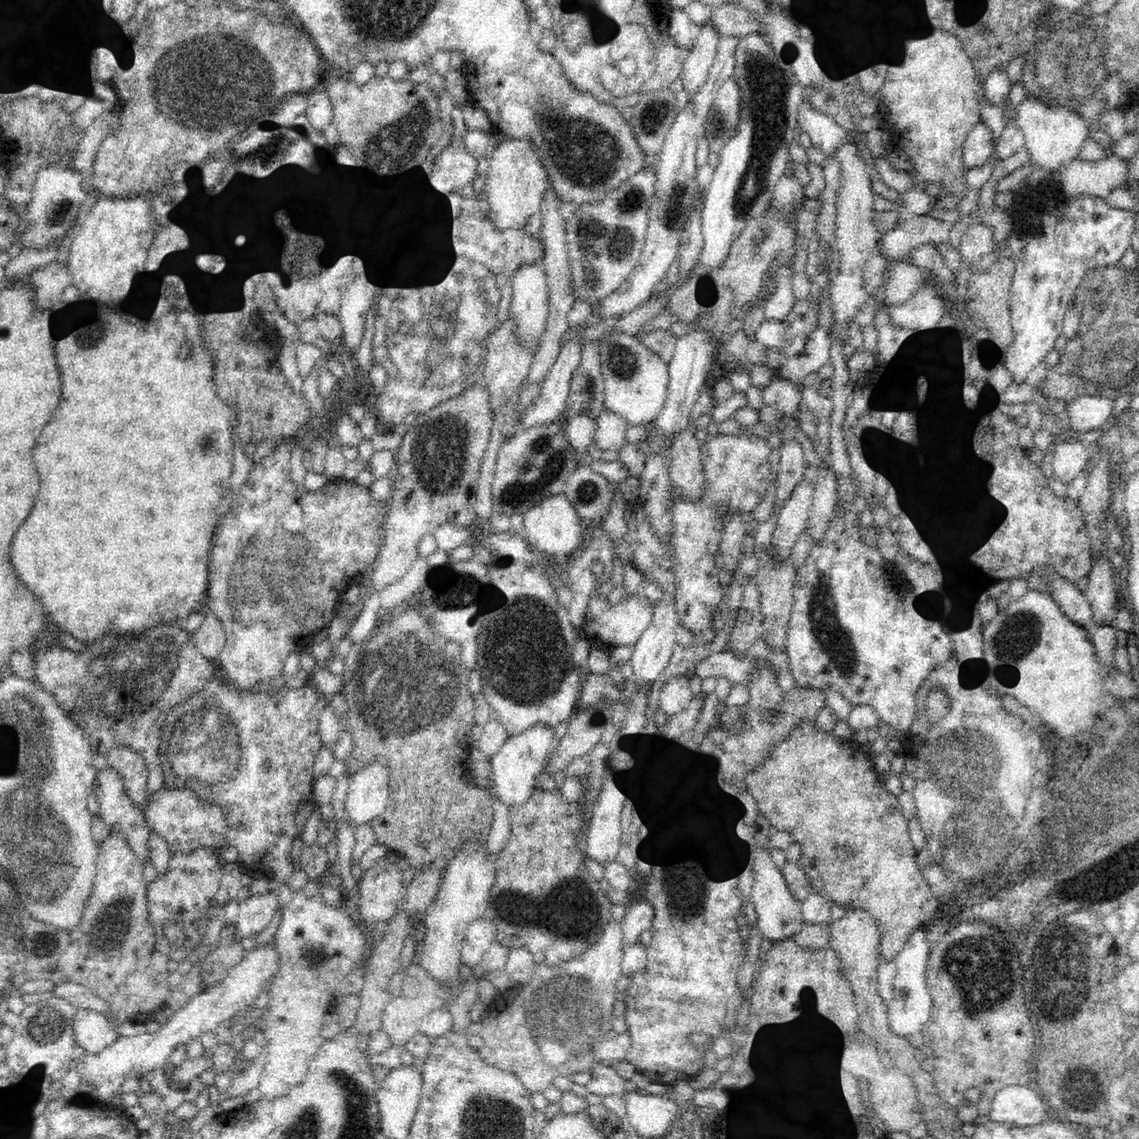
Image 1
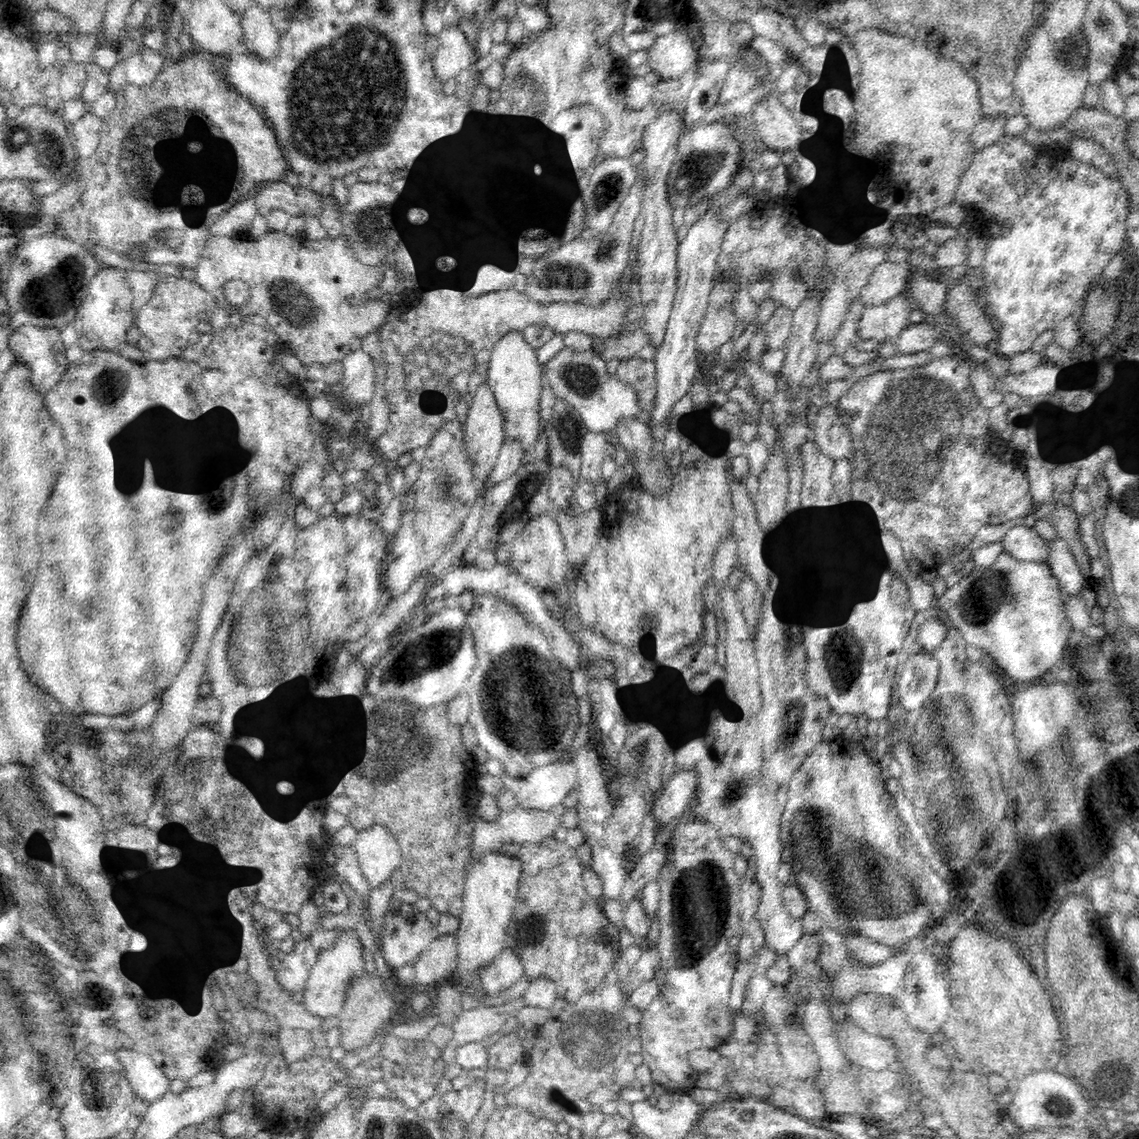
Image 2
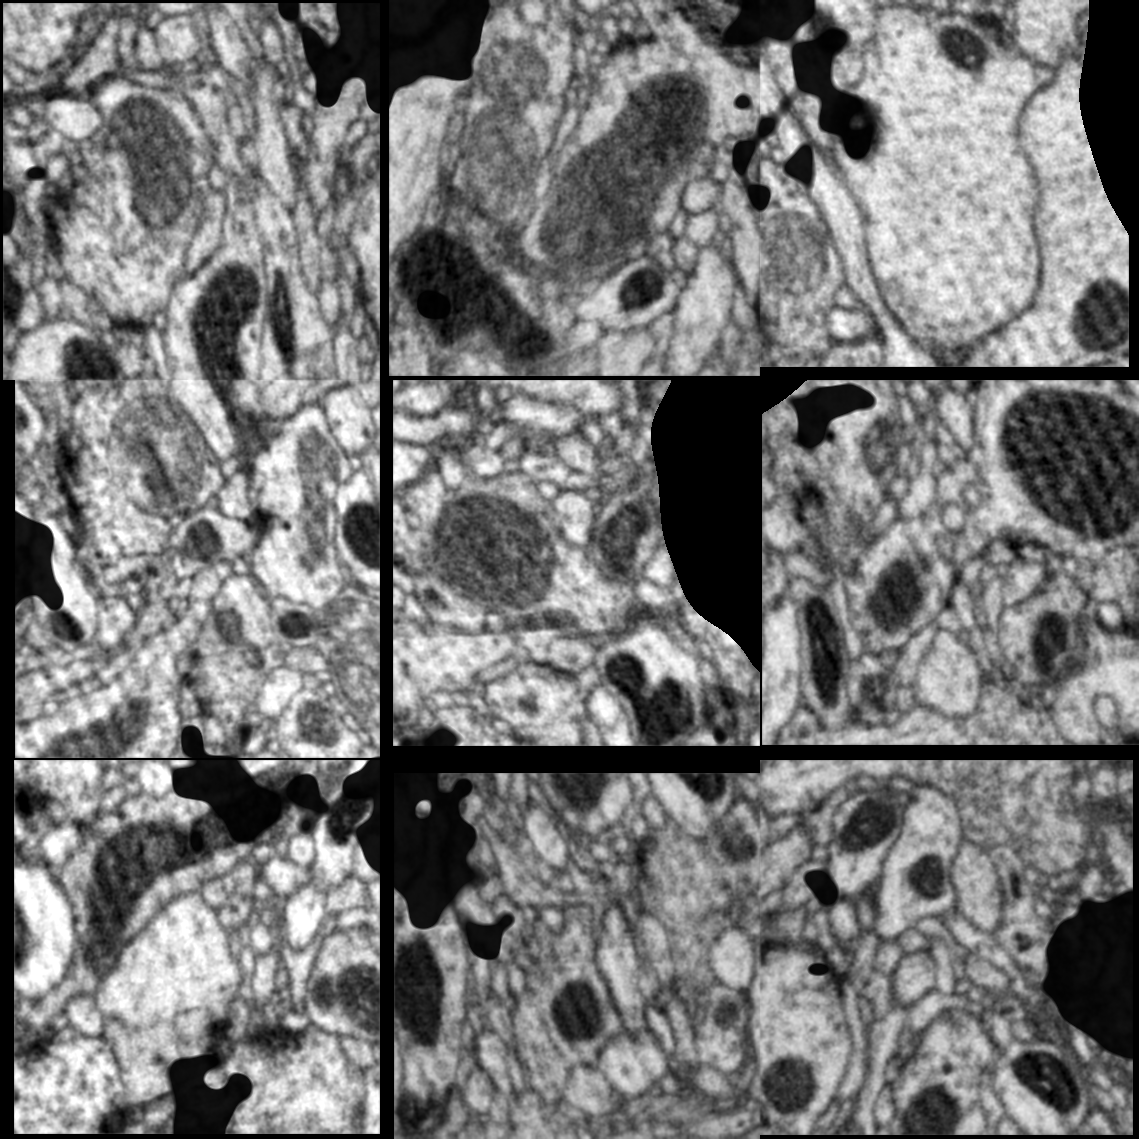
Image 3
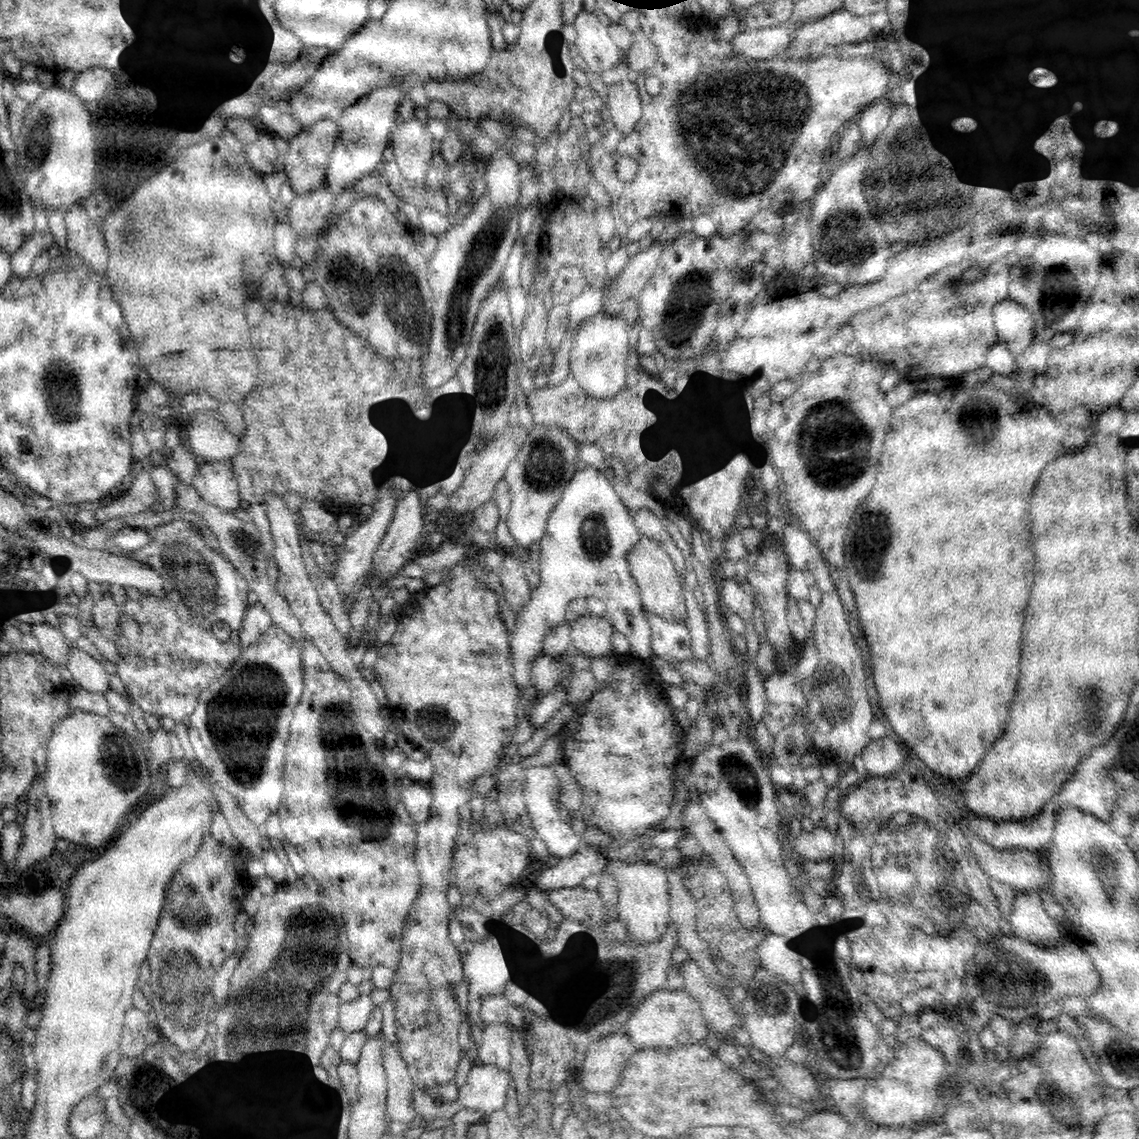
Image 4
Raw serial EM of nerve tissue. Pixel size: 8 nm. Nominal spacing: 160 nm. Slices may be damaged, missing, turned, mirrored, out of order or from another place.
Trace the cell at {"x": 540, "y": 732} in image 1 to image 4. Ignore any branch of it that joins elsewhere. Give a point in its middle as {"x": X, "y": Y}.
{"x": 551, "y": 820}

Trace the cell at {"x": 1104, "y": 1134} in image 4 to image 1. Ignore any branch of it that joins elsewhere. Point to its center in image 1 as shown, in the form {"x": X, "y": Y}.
{"x": 92, "y": 1033}

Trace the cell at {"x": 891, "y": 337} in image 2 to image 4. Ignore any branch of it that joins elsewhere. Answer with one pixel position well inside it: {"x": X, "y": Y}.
{"x": 216, "y": 484}

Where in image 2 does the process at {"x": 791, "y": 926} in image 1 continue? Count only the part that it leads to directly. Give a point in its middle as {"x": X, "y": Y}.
{"x": 746, "y": 791}

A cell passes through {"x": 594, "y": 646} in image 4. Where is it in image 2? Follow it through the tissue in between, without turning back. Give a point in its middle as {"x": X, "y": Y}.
{"x": 539, "y": 554}

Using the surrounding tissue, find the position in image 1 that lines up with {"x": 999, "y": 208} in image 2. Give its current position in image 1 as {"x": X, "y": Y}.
{"x": 1008, "y": 214}

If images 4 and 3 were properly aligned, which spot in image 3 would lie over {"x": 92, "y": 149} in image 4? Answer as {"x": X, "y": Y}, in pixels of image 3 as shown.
{"x": 73, "y": 914}

